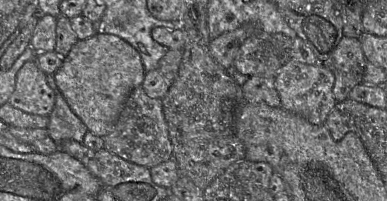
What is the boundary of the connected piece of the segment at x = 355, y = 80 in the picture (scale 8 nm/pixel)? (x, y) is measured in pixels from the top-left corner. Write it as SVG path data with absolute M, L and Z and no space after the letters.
M344 35L330 56L320 63L335 76L332 94L337 103L348 98L350 91L363 83L366 59L358 38Z

